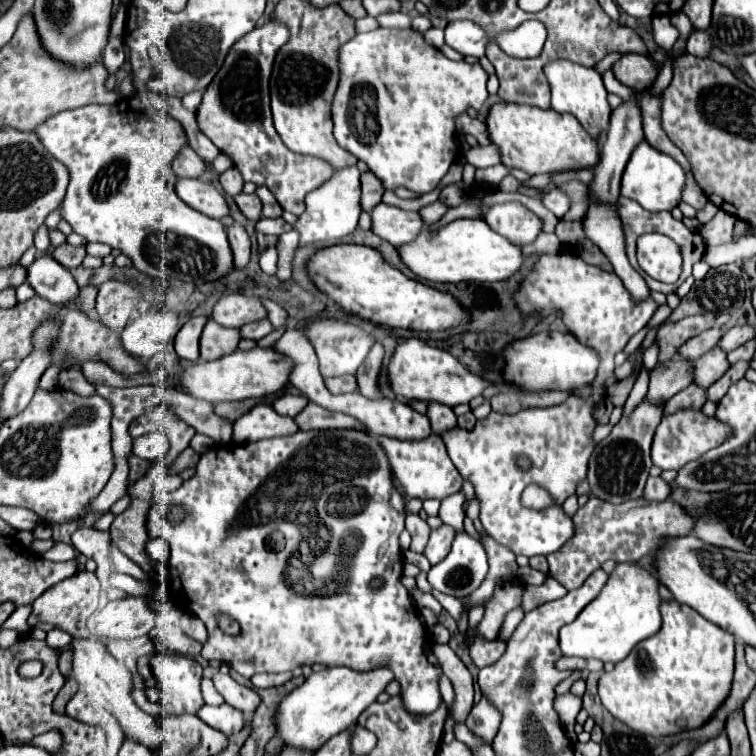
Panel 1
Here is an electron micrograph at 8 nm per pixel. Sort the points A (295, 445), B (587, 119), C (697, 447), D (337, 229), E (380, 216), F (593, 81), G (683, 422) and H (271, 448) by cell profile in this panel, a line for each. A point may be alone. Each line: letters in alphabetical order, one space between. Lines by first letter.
A H
B F
C G
D
E

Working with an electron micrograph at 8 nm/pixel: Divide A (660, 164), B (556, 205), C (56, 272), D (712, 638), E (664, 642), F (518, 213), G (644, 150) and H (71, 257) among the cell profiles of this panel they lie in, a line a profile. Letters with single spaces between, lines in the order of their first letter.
A G
B
C
D E
F
H

